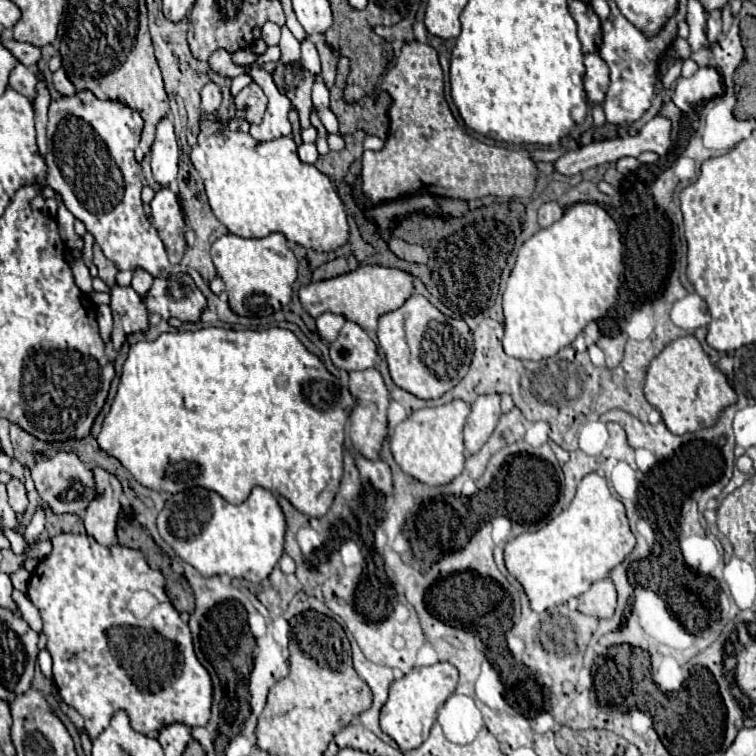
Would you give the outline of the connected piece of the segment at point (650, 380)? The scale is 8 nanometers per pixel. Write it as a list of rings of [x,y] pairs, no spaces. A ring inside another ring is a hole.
[[[690,334],[666,344],[666,348],[652,358],[644,378],[644,396],[662,414],[662,420],[672,434],[714,426],[722,408],[736,402],[736,392],[728,386],[726,376],[710,362],[700,342]]]

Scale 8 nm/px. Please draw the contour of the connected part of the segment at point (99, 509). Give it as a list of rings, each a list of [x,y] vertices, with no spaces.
[[[94,466],[96,480],[96,496],[86,508],[84,528],[86,532],[100,544],[110,546],[116,542],[116,518],[120,512],[120,494],[122,486],[114,474]]]

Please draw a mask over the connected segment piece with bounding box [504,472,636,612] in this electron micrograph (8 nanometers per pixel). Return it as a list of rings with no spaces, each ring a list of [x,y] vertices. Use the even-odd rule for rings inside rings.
[[[588,474],[578,484],[578,492],[570,506],[550,518],[538,530],[522,532],[504,546],[506,570],[522,584],[530,608],[544,612],[552,606],[580,596],[592,582],[604,580],[608,572],[620,564],[636,546],[628,528],[624,506],[612,496],[608,480],[602,474]]]

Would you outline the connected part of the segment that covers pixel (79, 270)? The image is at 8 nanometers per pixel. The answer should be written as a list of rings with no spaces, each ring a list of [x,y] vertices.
[[[80,258],[72,264],[72,272],[74,272],[74,280],[76,280],[78,288],[82,288],[82,292],[90,294],[92,292],[92,276]]]

